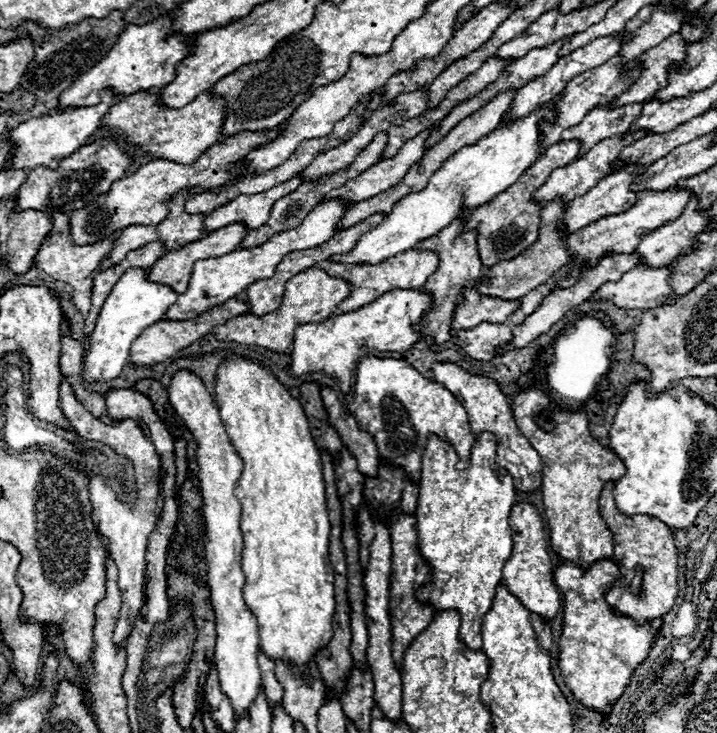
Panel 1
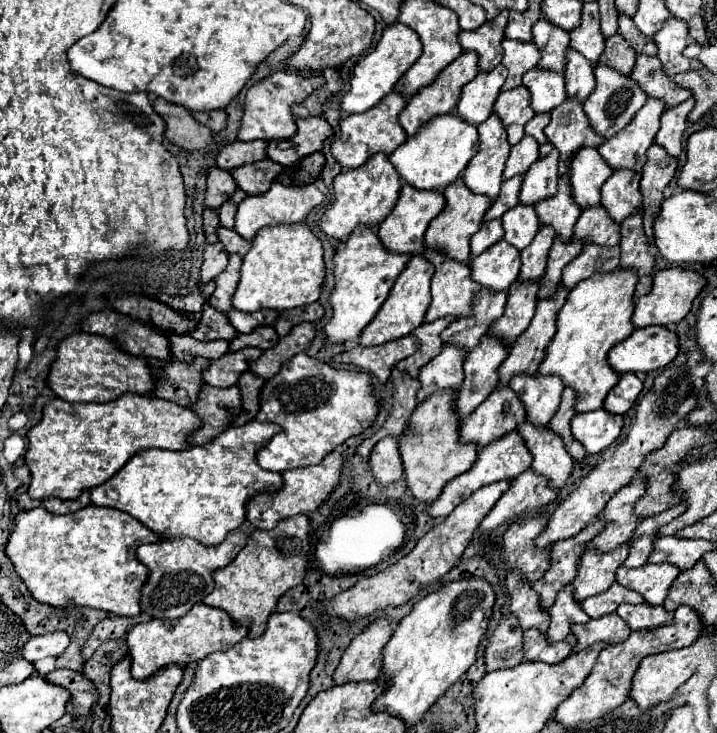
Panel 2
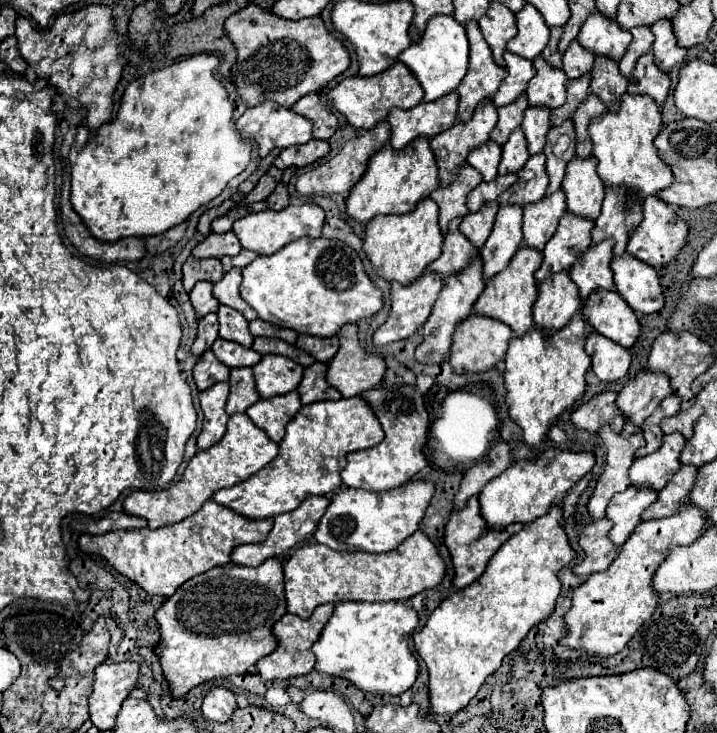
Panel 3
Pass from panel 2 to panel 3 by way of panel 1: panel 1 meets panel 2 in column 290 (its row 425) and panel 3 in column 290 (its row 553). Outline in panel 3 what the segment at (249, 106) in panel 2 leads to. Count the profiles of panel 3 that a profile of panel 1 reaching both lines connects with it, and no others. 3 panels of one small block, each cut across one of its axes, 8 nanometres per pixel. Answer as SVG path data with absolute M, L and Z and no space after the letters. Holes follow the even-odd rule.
M266 100L254 108L248 108L236 122L238 132L248 138L248 140L256 140L258 148L260 148L260 156L268 156L268 152L272 148L288 148L288 146L296 146L296 144L306 144L308 140L312 140L312 122L296 112L292 112L290 108L282 108L272 100Z

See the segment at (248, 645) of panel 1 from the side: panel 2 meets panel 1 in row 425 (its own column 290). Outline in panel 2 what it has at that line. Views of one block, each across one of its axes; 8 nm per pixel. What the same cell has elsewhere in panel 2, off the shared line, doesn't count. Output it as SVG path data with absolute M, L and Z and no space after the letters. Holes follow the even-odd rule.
M274 182L268 192L258 194L258 196L246 196L238 204L236 212L236 224L234 230L246 238L252 240L256 232L264 226L276 226L276 224L292 224L292 222L302 222L306 214L318 206L324 200L324 194L314 186L314 184L304 184L304 186L282 186L280 182Z

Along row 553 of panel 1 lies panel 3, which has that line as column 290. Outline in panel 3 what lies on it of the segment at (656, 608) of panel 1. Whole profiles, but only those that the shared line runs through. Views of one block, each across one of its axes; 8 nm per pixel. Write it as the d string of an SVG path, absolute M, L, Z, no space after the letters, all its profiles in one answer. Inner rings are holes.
M320 604L314 610L314 614L310 618L306 618L306 620L298 618L296 614L284 614L272 626L272 634L278 640L276 650L256 662L256 668L258 668L258 674L262 676L262 680L268 682L268 680L276 680L276 678L292 678L292 676L308 674L314 668L314 664L316 664L316 658L314 658L314 652L312 652L312 644L320 636L320 630L328 622L328 618L332 616L332 610L334 610L334 604Z

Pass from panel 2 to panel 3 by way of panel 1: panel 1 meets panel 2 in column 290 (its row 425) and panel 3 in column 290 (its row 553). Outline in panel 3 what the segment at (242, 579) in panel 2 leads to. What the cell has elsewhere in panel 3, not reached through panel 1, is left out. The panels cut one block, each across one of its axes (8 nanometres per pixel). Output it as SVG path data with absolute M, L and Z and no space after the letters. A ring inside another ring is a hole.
M420 530L408 536L398 548L382 554L336 552L324 544L306 544L296 548L284 562L286 608L300 618L308 618L316 606L326 602L408 600L420 590L436 586L444 578L444 572L446 566L436 546Z

